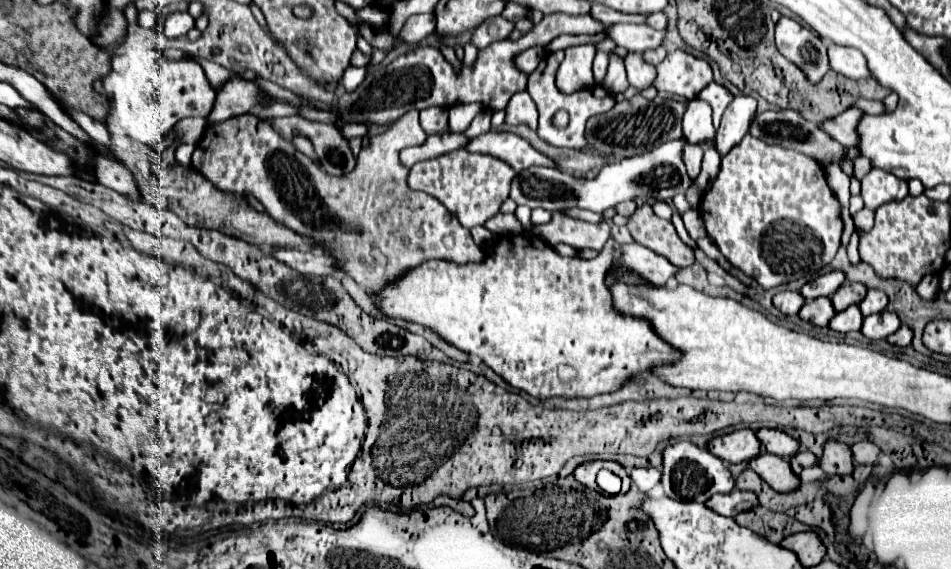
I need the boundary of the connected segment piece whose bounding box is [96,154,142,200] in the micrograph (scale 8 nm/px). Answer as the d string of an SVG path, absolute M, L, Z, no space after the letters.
M100 154L96 158L96 178L100 184L106 184L108 188L124 194L124 196L130 196L132 200L138 200L142 198L140 192L138 192L138 186L134 180L130 180L130 170L116 158L112 156L106 156L106 154Z

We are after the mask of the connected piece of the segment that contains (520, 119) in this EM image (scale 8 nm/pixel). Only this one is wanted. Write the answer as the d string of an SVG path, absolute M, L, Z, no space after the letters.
M526 90L516 92L508 106L506 106L506 124L518 126L518 124L526 124L532 130L536 130L538 124L538 112L536 112L536 104L532 102L530 94Z

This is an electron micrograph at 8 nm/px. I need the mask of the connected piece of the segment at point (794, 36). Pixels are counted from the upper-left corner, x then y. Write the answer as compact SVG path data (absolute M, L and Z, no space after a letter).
M782 16L776 22L774 38L778 52L790 62L794 62L800 70L804 70L810 82L818 82L830 68L826 44L822 42L822 38L802 28L796 20Z

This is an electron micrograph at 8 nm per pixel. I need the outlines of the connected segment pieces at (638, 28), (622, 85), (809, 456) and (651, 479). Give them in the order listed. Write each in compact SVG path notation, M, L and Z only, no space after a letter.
M616 24L610 26L608 36L630 52L646 52L664 44L666 30L654 30L648 24Z
M610 52L610 64L608 64L608 74L606 74L606 88L614 94L614 92L624 92L628 88L628 80L626 80L626 68L624 68L624 60Z
M798 452L796 456L790 458L790 466L792 466L794 474L798 474L798 476L804 468L810 468L814 464L818 464L818 456L814 456L812 452Z
M634 468L630 472L630 478L640 488L640 492L648 492L660 482L662 472L658 468Z

